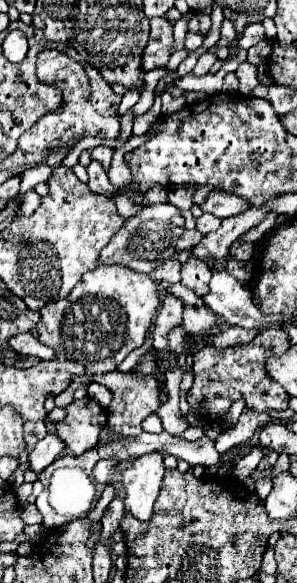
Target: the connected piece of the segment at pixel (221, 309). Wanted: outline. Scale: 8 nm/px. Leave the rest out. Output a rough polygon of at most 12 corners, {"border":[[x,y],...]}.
{"border":[[213,275],[203,301],[223,323],[245,329],[281,319],[253,305],[245,283]]}

